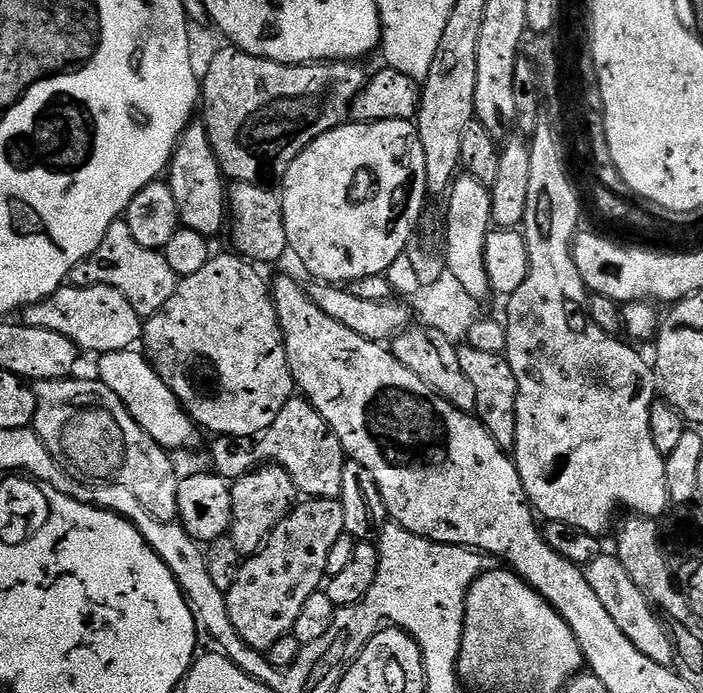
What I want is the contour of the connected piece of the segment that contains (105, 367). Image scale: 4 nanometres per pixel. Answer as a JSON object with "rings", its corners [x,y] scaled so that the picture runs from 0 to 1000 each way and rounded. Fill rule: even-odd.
{"rings":[[[182,504],[151,508],[144,512],[141,525],[142,548],[155,557],[156,563],[162,563],[162,569],[168,570],[186,602],[213,626],[216,635],[225,638],[229,646],[249,652],[248,649],[259,649],[277,641],[280,613],[269,603],[252,571],[230,551],[228,541],[219,535],[201,506]]]}

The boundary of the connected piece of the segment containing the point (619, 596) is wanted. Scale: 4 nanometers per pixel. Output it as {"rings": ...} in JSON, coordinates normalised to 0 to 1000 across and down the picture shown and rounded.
{"rings":[[[855,799],[829,815],[829,823],[834,840],[839,840],[839,851],[845,851],[856,874],[862,874],[862,886],[873,892],[873,903],[879,903],[879,909],[885,909],[885,915],[890,915],[890,921],[896,921],[896,926],[908,932],[908,938],[913,938],[919,949],[925,949],[925,955],[954,960],[956,924],[950,918],[950,908],[945,905],[945,896],[939,893],[926,869],[916,861],[913,851],[902,846],[882,807],[873,799]]]}

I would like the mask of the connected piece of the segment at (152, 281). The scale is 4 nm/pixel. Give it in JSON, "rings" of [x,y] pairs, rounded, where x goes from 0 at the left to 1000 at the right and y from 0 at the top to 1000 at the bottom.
{"rings":[[[176,315],[161,320],[156,332],[151,332],[151,343],[139,349],[139,361],[105,384],[100,400],[101,414],[105,416],[132,416],[144,410],[168,418],[168,424],[174,424],[174,430],[179,430],[179,436],[185,436],[202,459],[229,450],[250,423],[252,408],[253,400],[248,390],[242,390],[242,378],[236,378],[232,362],[201,355]]]}

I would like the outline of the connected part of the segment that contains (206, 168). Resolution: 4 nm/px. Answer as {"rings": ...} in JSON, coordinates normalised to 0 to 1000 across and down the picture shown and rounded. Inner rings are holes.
{"rings":[[[289,177],[269,179],[256,196],[236,248],[236,264],[248,280],[248,291],[253,291],[253,309],[260,328],[282,332],[282,338],[297,343],[306,343],[317,329],[320,333],[321,313],[326,310],[321,293],[321,255],[313,245],[313,237],[299,211],[296,189]]]}

